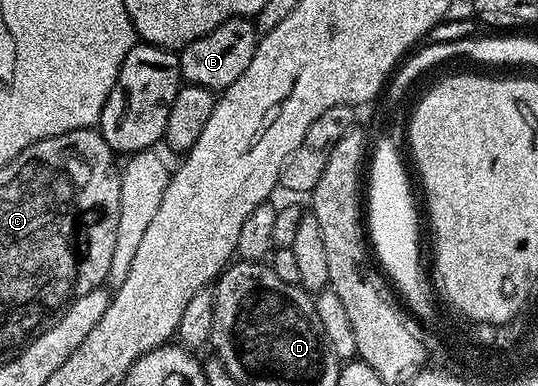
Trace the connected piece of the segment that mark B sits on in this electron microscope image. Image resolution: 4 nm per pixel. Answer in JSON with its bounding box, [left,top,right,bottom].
[178,16,260,90]

